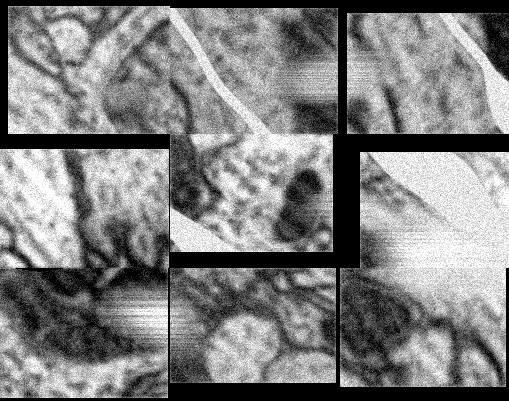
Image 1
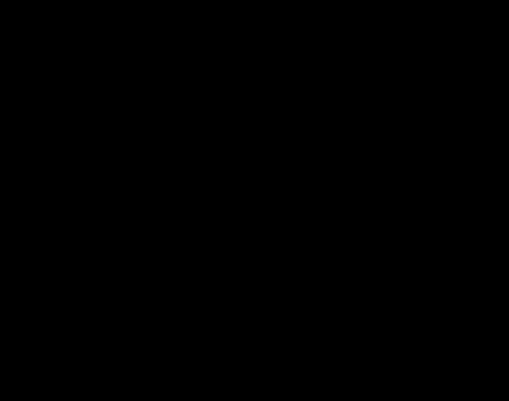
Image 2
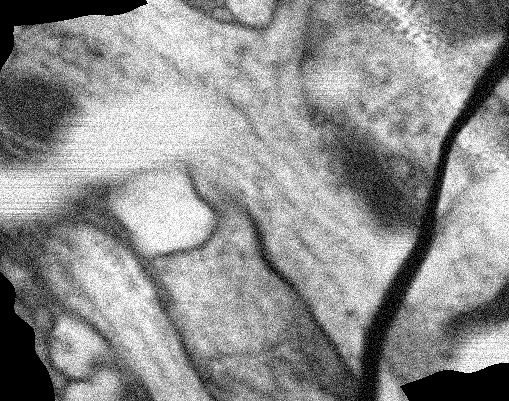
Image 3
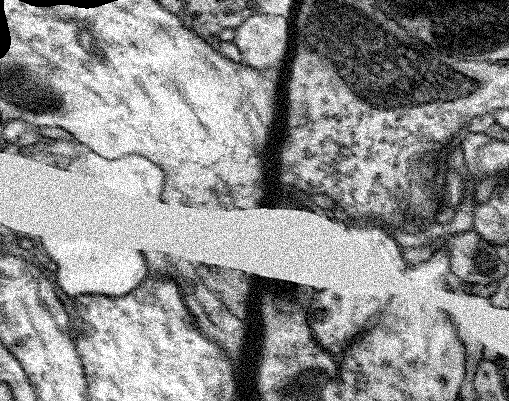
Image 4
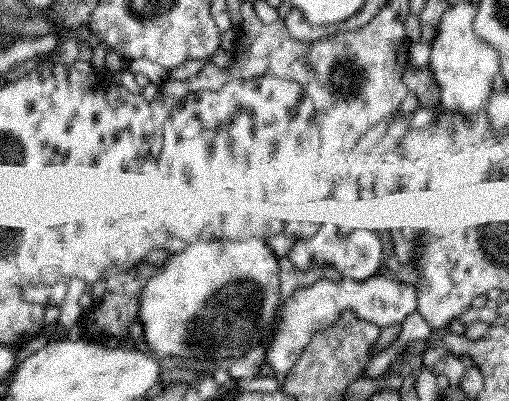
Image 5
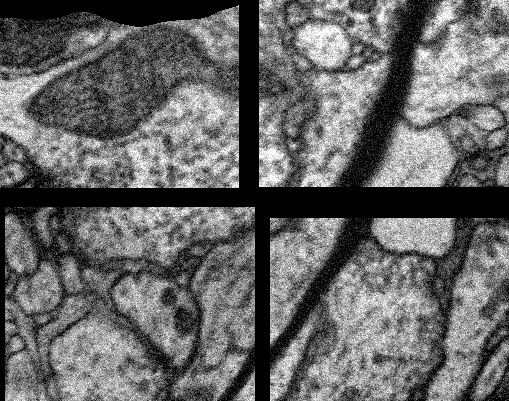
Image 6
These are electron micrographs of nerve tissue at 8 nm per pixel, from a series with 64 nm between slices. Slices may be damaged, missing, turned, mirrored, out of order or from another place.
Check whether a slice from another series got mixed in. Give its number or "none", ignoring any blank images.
5

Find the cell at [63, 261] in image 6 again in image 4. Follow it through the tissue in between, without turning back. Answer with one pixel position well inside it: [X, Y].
[394, 393]

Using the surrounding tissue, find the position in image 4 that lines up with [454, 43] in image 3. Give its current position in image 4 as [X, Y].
[404, 104]

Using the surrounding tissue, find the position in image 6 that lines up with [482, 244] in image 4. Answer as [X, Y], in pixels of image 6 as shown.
[35, 268]

